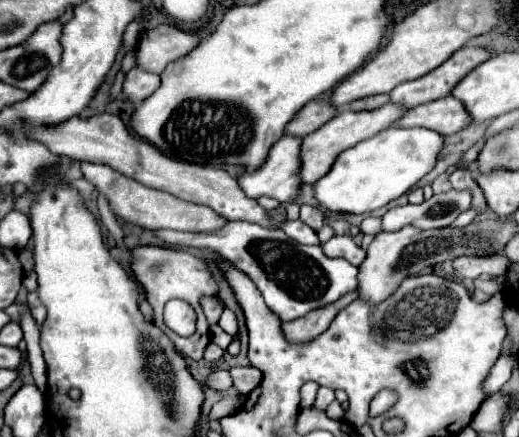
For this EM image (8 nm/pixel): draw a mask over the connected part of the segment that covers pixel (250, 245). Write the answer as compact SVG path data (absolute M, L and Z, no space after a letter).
M227 222L221 230L213 232L159 230L155 232L155 236L169 246L211 248L221 254L255 282L265 298L265 304L283 322L301 318L307 312L327 306L357 288L357 266L349 264L343 258L327 258L319 246L303 246L299 242L293 242L285 236L283 230L265 230L257 224L247 222Z

